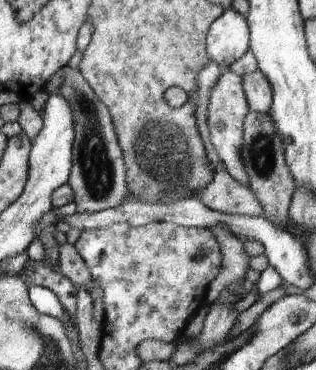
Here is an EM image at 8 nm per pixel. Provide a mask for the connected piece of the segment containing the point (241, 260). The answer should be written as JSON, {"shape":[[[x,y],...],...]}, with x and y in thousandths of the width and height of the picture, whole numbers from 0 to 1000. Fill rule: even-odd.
{"shape":[[[661,616],[677,632],[696,681],[703,681],[703,719],[690,746],[661,768],[652,808],[687,808],[703,784],[725,784],[744,797],[766,795],[766,757],[785,735],[788,692],[772,681],[769,654],[759,654],[734,627],[703,616]]]}

